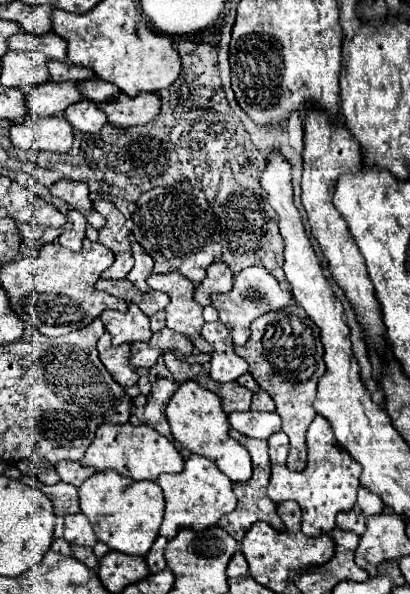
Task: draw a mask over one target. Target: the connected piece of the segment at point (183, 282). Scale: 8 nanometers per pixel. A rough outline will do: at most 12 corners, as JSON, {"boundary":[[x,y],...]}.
{"boundary":[[152,274],[148,286],[170,296],[166,326],[184,334],[200,352],[202,306],[194,284],[180,274]]}

